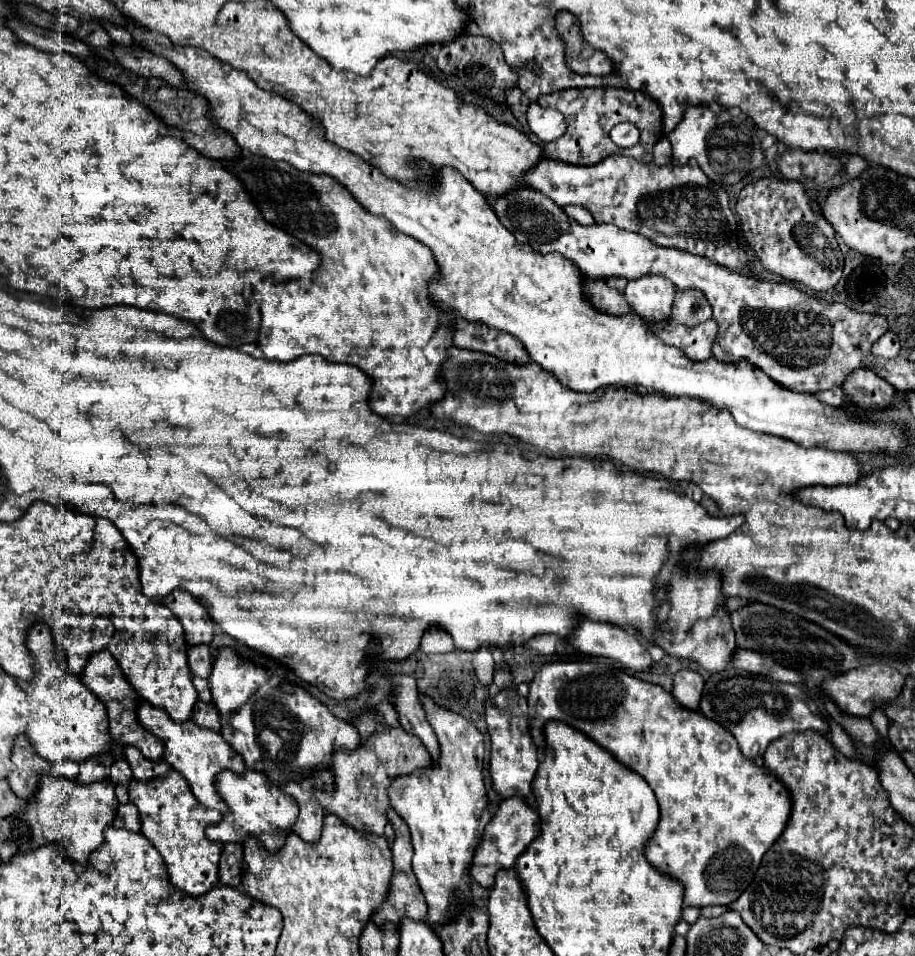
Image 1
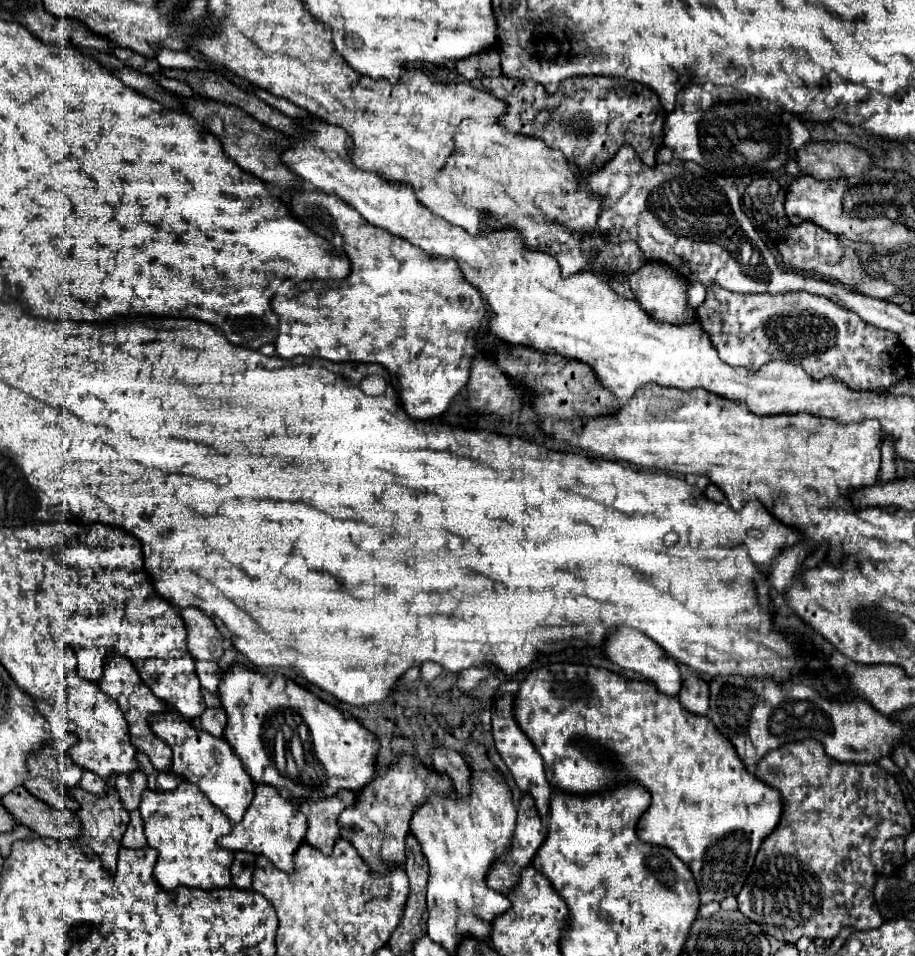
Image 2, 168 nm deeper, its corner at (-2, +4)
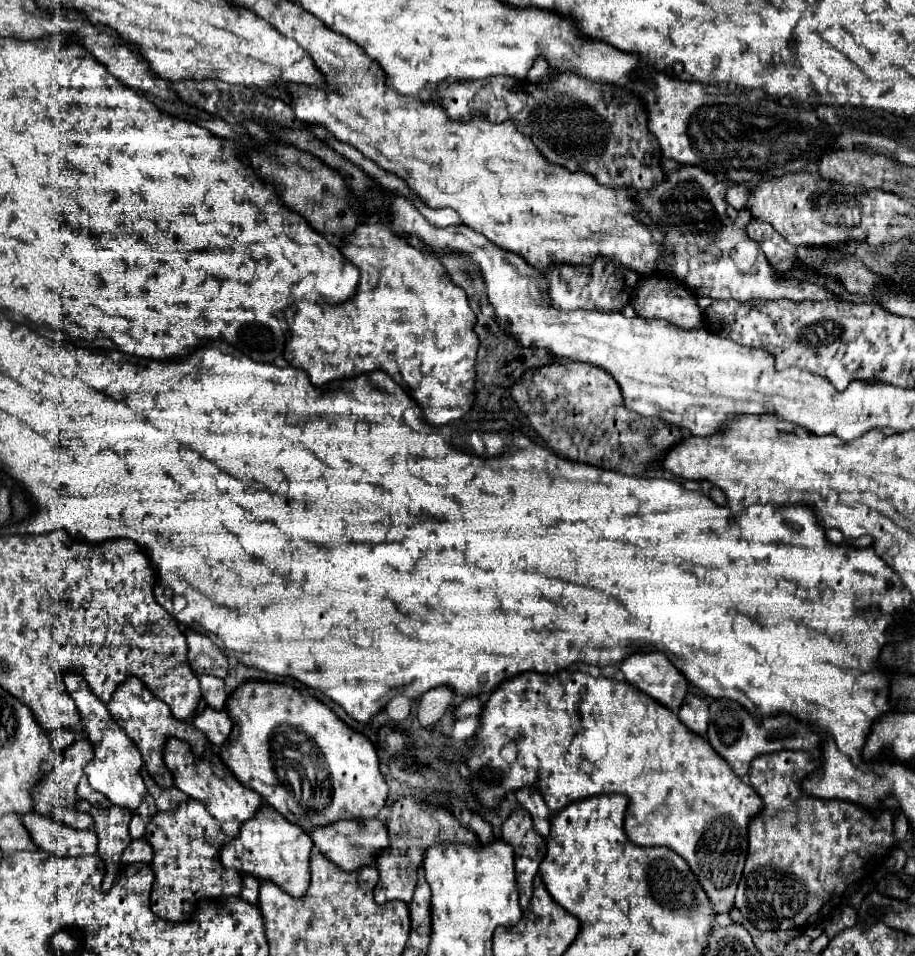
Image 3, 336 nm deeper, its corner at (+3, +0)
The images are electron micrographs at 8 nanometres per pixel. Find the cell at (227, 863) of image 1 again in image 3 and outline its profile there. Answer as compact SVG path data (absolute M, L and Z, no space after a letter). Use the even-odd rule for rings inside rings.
M243 876L241 896L243 896L243 900L247 900L251 904L257 904L257 898L259 898L259 880L255 880L255 876Z

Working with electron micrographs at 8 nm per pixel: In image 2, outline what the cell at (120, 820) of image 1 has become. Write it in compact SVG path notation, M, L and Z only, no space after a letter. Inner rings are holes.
M138 810L130 814L130 824L128 824L128 830L124 832L122 846L124 848L146 848L148 846L146 836L144 836L144 824L142 824Z

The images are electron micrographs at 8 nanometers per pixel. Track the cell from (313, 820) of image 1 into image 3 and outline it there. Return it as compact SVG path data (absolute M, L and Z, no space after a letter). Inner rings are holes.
M371 818L371 820L337 820L335 824L325 824L323 828L311 828L309 836L323 856L327 856L337 868L343 868L347 872L353 872L361 866L373 864L377 852L389 846L387 828L377 818Z

